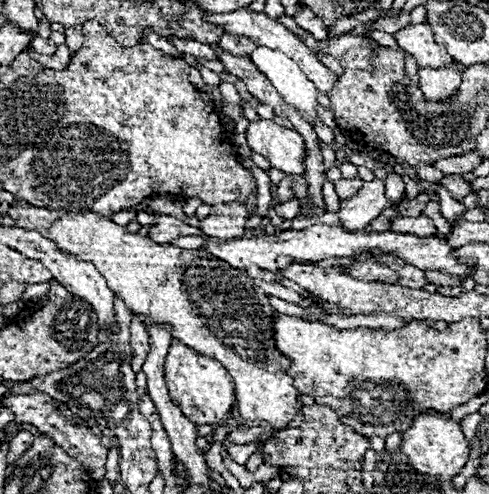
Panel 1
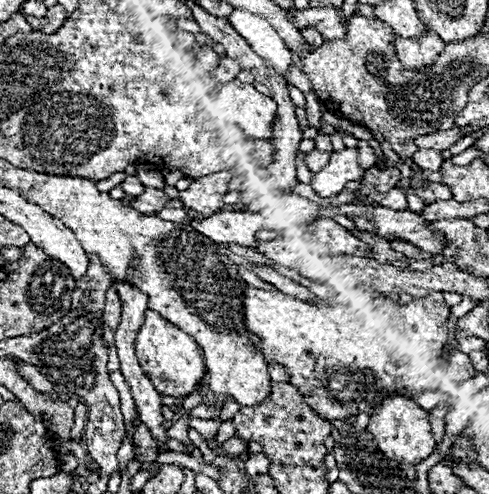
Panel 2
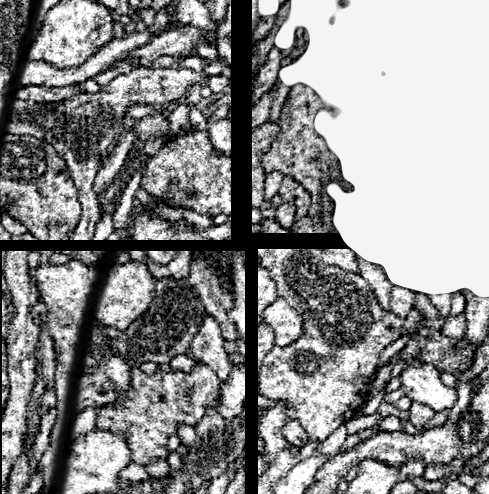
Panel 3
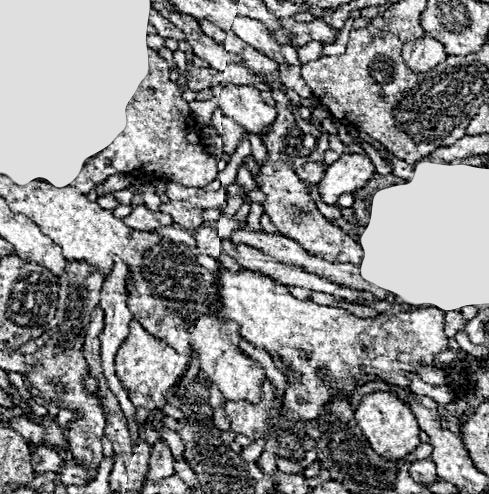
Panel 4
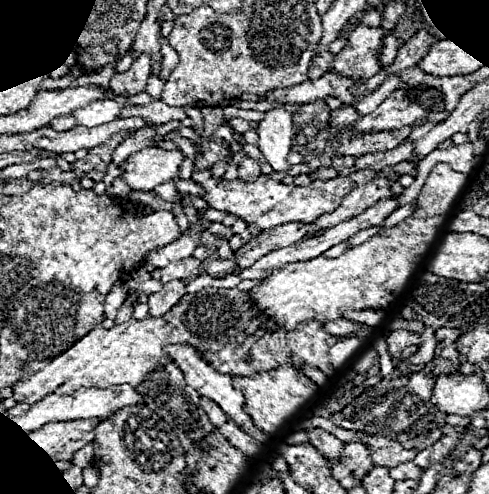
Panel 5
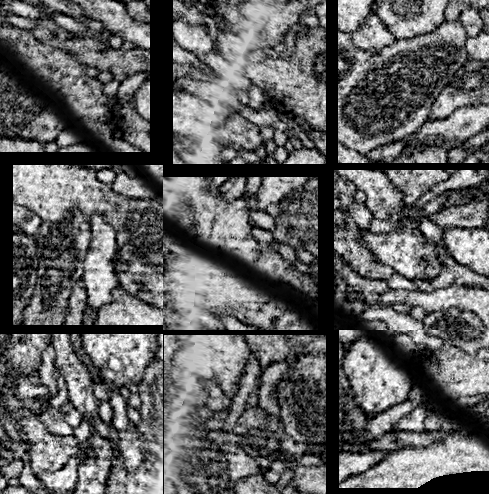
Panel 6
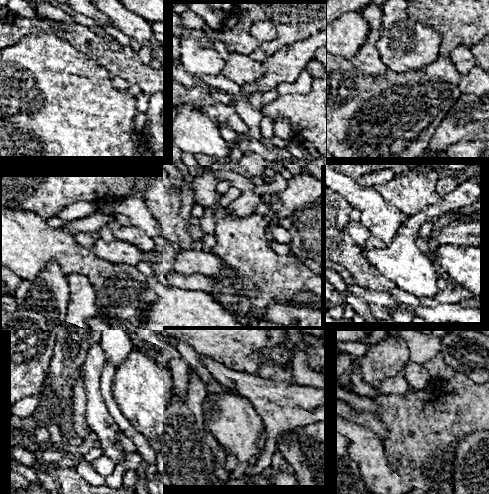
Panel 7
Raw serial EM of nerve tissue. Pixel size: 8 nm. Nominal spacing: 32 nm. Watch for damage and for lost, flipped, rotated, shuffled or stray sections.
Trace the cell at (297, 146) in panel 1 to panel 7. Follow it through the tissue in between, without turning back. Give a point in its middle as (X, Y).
(192, 131)

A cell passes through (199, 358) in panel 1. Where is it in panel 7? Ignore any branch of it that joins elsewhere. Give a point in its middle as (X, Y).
(149, 398)

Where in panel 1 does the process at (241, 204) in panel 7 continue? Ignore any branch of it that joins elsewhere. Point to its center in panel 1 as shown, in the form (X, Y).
(345, 188)

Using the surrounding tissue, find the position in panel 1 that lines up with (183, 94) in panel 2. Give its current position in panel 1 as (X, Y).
(193, 125)

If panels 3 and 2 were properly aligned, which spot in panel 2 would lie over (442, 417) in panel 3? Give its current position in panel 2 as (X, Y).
(308, 182)

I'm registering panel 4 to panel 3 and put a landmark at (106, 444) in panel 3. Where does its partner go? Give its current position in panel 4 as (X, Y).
(246, 382)

